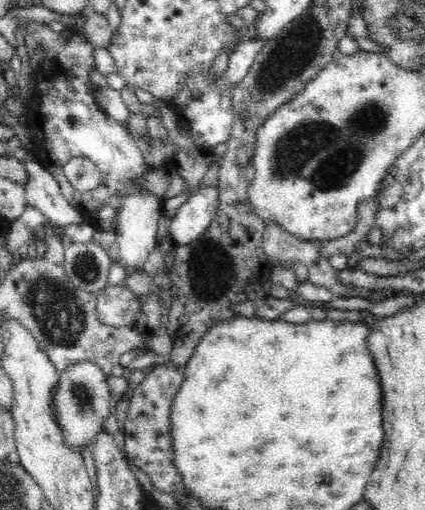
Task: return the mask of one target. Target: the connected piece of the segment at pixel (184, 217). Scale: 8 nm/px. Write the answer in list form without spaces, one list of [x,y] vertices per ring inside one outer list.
[[[219,187],[198,189],[172,217],[169,234],[176,246],[198,240],[210,227],[219,205]]]

